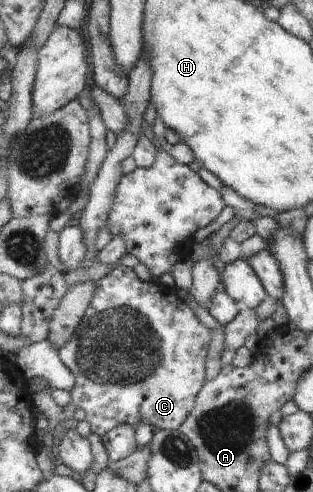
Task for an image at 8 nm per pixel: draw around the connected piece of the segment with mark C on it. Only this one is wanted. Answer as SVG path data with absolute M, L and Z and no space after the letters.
M117 266L96 282L96 293L74 337L60 349L60 359L76 377L71 393L75 407L85 413L92 433L104 437L120 425L148 423L153 431L179 430L195 410L196 399L206 381L206 355L211 329L201 323L175 288L159 281L138 279L132 268Z

